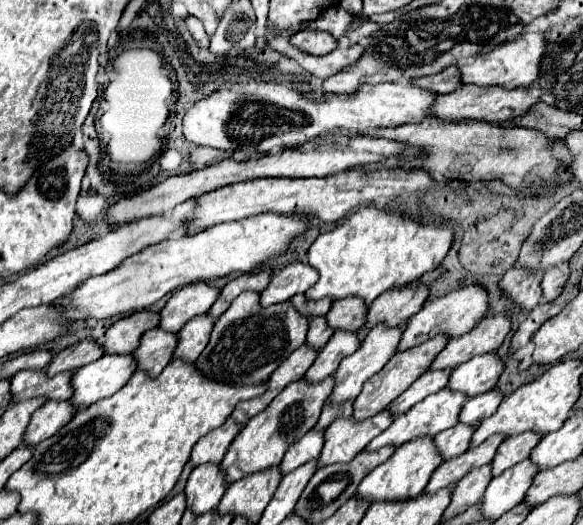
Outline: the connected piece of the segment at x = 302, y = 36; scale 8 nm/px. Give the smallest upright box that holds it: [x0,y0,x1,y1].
[291,31,337,55]

